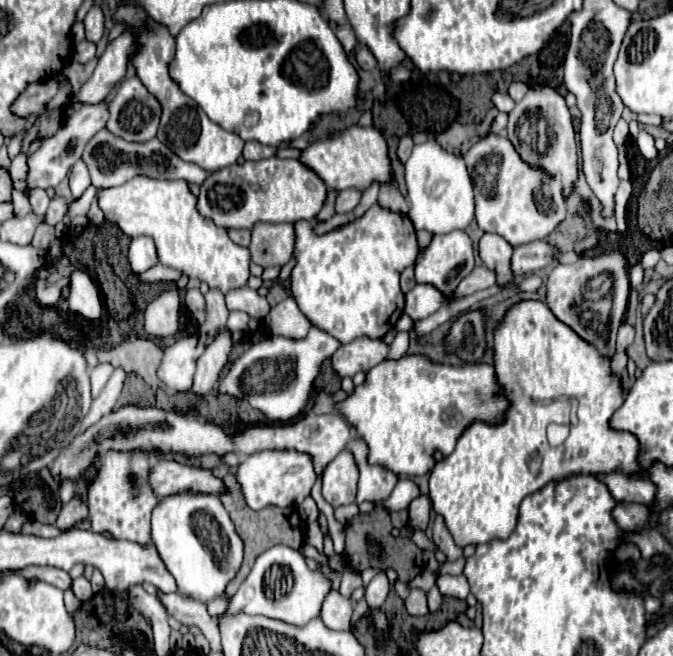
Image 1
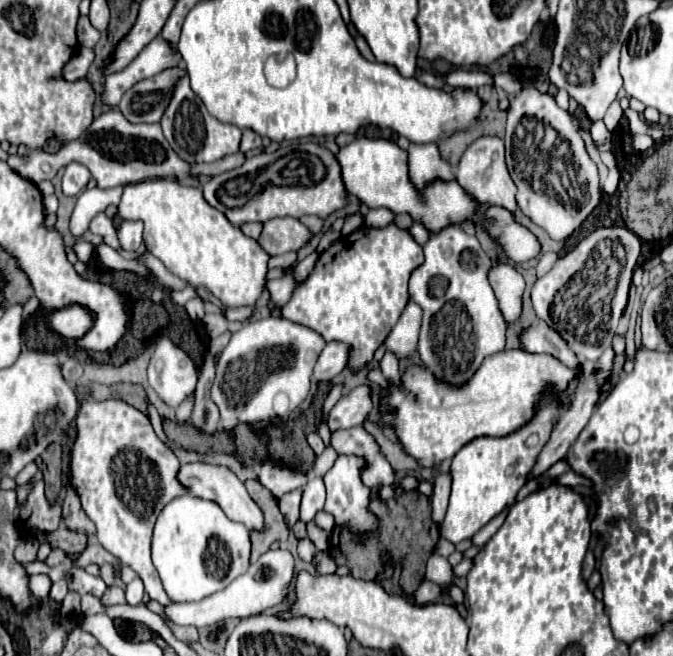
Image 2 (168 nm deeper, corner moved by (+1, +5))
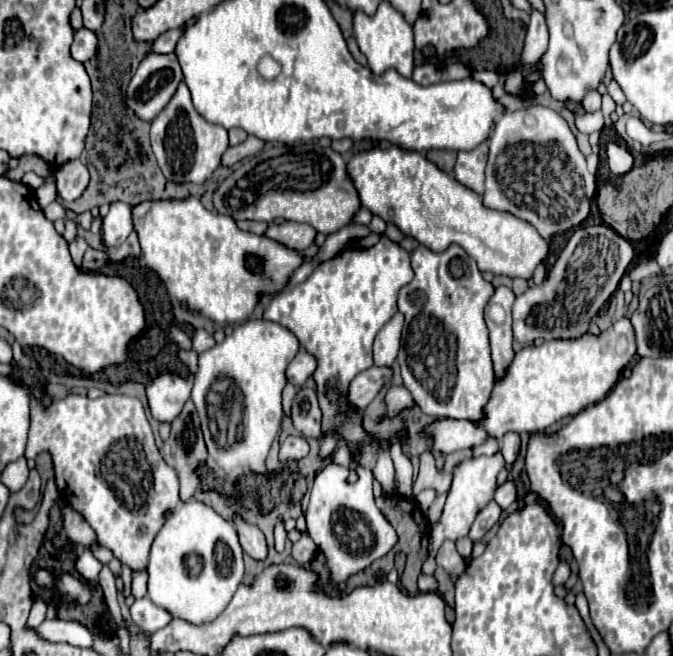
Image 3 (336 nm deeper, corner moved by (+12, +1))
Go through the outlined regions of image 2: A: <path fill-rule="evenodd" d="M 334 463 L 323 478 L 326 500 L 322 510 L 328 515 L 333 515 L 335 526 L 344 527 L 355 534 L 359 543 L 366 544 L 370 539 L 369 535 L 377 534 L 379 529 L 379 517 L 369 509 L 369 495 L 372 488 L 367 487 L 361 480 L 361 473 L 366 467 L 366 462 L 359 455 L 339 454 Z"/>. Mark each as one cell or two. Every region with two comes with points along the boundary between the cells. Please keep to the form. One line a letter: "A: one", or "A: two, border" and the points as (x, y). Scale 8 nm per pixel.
A: one

